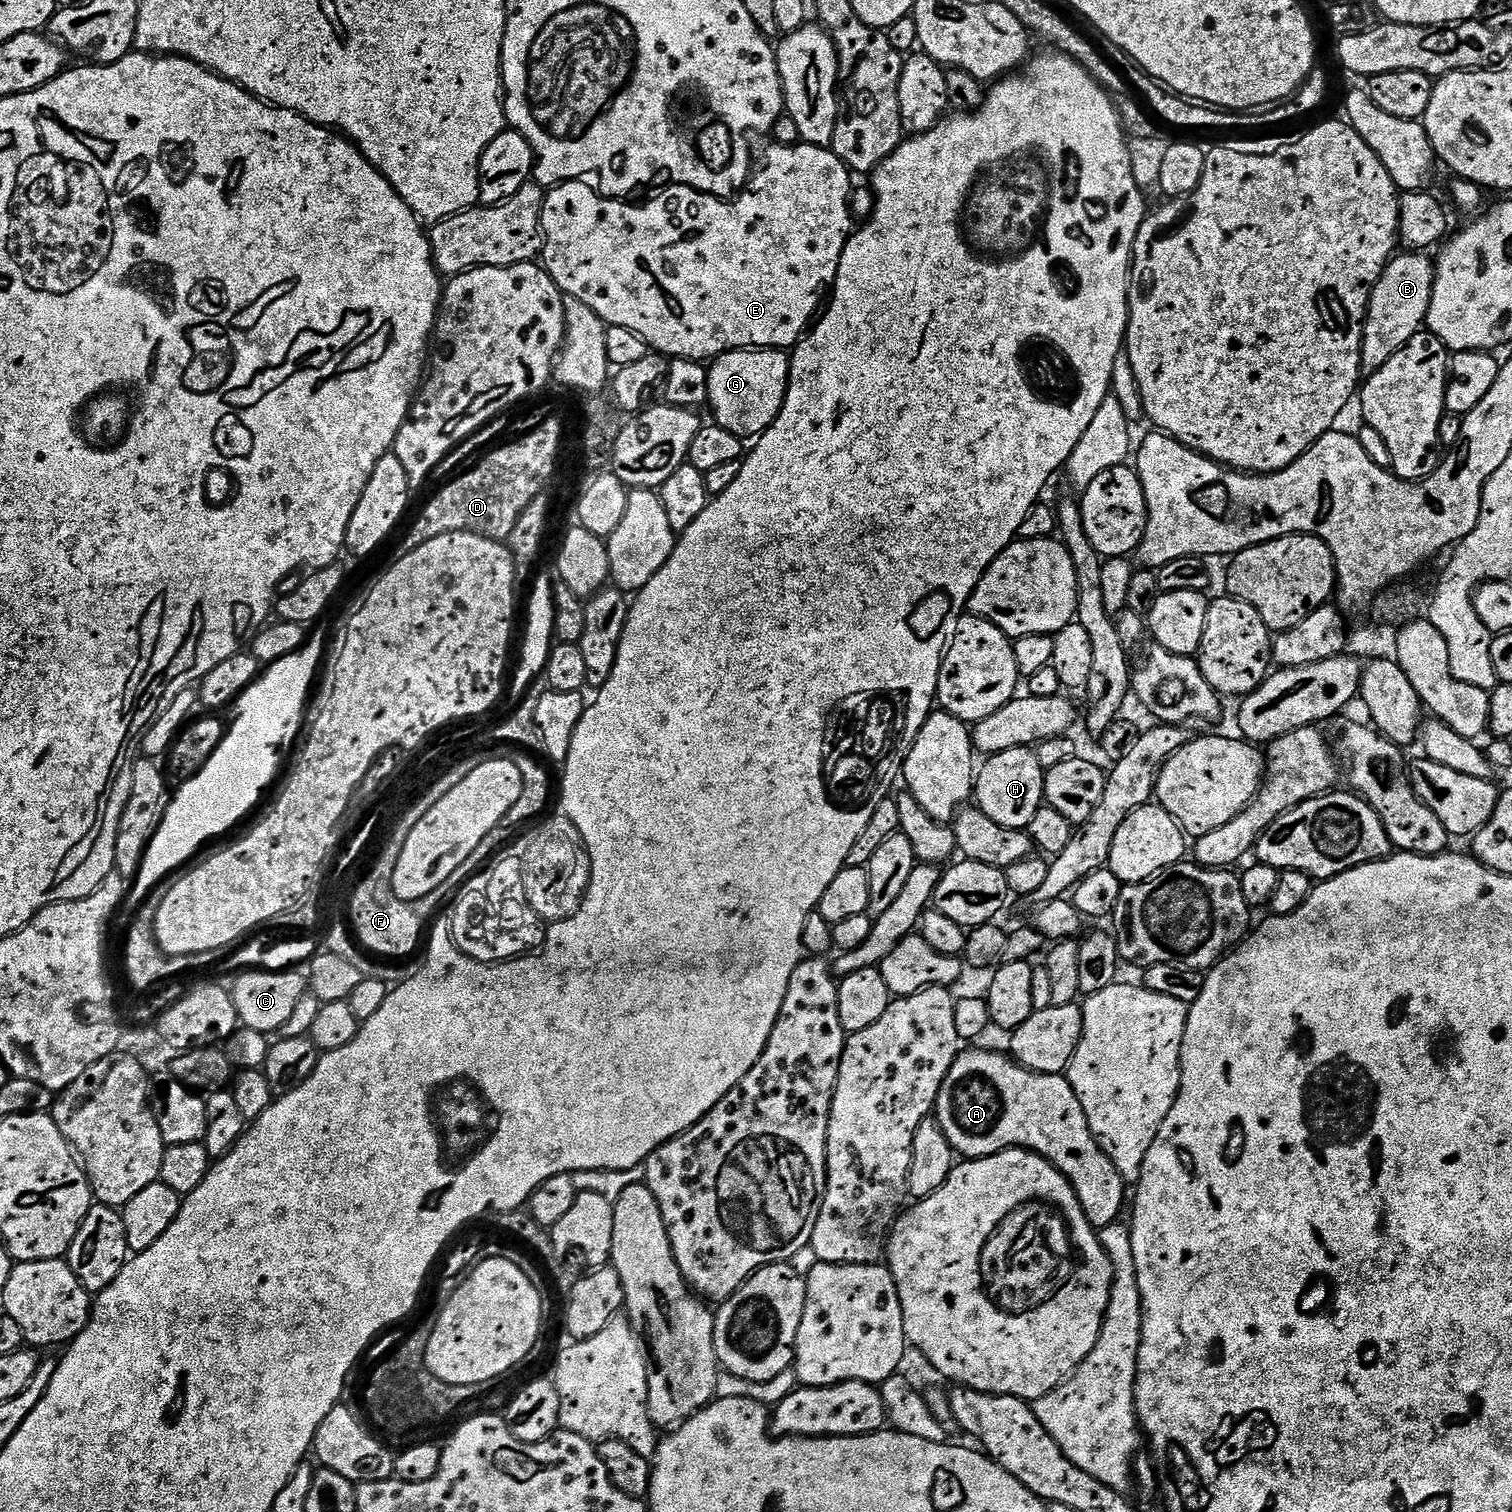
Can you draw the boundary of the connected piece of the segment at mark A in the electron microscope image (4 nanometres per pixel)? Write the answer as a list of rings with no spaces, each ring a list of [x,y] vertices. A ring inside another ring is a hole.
[[[976,1048],[973,1052],[964,1050],[950,1066],[950,1074],[946,1074],[936,1099],[934,1119],[942,1126],[952,1151],[957,1157],[969,1160],[981,1160],[1007,1148],[1026,1148],[1029,1152],[1036,1152],[1070,1182],[1093,1228],[1099,1230],[1117,1223],[1121,1219],[1120,1211],[1126,1208],[1124,1179],[1118,1174],[1114,1162],[1110,1162],[1098,1146],[1082,1110],[1082,1102],[1074,1094],[1067,1075],[1048,1076],[1044,1072],[1031,1072],[1005,1053],[1004,1056],[1000,1052],[987,1052],[984,1048]]]

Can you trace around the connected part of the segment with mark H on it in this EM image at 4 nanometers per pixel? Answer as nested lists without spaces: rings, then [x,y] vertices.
[[[1031,747],[1015,748],[1000,752],[996,756],[988,756],[985,764],[978,768],[974,780],[974,804],[986,814],[986,818],[994,818],[998,826],[1027,829],[1029,822],[1038,814],[1045,803],[1044,774],[1037,753]]]

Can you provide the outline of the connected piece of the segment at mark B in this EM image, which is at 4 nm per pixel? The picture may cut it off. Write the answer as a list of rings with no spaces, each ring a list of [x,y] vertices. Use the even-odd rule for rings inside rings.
[[[1411,250],[1403,254],[1405,256],[1393,255],[1384,268],[1382,278],[1378,278],[1378,282],[1372,288],[1372,297],[1368,303],[1368,317],[1364,319],[1362,362],[1360,363],[1361,369],[1368,374],[1377,372],[1382,366],[1386,366],[1386,362],[1390,362],[1390,358],[1394,358],[1394,354],[1398,354],[1398,350],[1402,350],[1406,342],[1410,342],[1410,338],[1414,338],[1421,332],[1428,319],[1430,298],[1436,281],[1436,266],[1433,257],[1424,252]]]

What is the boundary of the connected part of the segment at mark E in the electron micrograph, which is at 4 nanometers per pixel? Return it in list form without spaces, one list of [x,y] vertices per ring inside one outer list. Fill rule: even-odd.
[[[796,142],[793,148],[770,149],[768,165],[757,172],[755,169],[746,187],[731,202],[695,190],[664,190],[657,200],[652,200],[649,204],[628,204],[632,202],[609,198],[597,191],[593,185],[592,189],[588,185],[591,183],[584,180],[567,180],[564,184],[547,189],[544,197],[544,209],[540,215],[540,227],[544,238],[542,264],[565,297],[586,302],[586,306],[590,306],[590,310],[594,310],[594,314],[598,314],[598,318],[602,318],[609,326],[626,326],[626,330],[634,330],[634,334],[642,337],[653,353],[665,358],[712,362],[725,352],[740,349],[791,350],[800,343],[809,331],[814,317],[821,311],[820,291],[823,288],[831,289],[835,285],[842,250],[854,228],[854,215],[850,203],[854,191],[852,179],[853,173],[834,155],[831,147],[820,148],[817,144]]]

